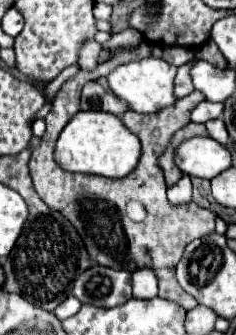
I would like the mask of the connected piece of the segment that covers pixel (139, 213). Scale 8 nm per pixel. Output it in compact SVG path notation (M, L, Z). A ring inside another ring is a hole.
M143 41L135 49L111 49L109 51L111 57L101 61L93 73L79 71L73 79L63 83L53 99L53 107L51 107L49 115L45 117L47 131L41 137L41 145L35 147L31 153L29 169L31 169L31 179L33 179L33 187L35 187L37 195L45 201L45 205L59 211L77 229L91 261L111 267L111 269L123 269L129 273L135 273L137 269L143 269L143 267L153 269L159 279L159 297L175 301L189 311L189 309L197 307L199 303L195 297L191 297L189 293L185 293L181 289L181 285L177 283L177 277L175 277L175 267L177 267L177 261L181 259L185 247L191 241L215 231L215 213L199 207L197 203L175 207L167 201L167 197L165 197L167 185L161 175L159 155L167 149L171 137L189 123L191 111L197 107L197 103L203 101L201 93L193 91L191 95L177 99L175 105L171 105L169 109L165 109L161 113L139 115L139 113L127 111L123 115L125 125L139 137L139 141L143 145L143 153L141 153L141 161L137 165L137 169L123 179L109 179L109 177L87 175L87 173L69 173L69 171L61 169L53 159L53 151L55 151L55 143L61 133L61 127L67 123L67 119L71 119L79 111L81 87L91 79L111 73L111 69L115 65L149 57L151 47L153 45L149 41ZM129 201L139 201L139 209L131 211L133 207L129 205Z

